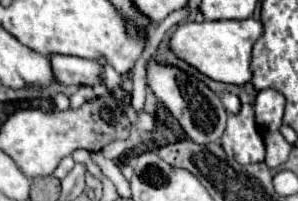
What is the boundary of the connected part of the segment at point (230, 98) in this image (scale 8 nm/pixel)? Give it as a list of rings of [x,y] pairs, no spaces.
[[[224,91],[224,93],[220,93],[220,99],[222,99],[222,103],[224,103],[226,111],[230,111],[230,113],[236,113],[236,111],[240,111],[240,99],[238,99],[236,95],[232,95],[230,91]]]

